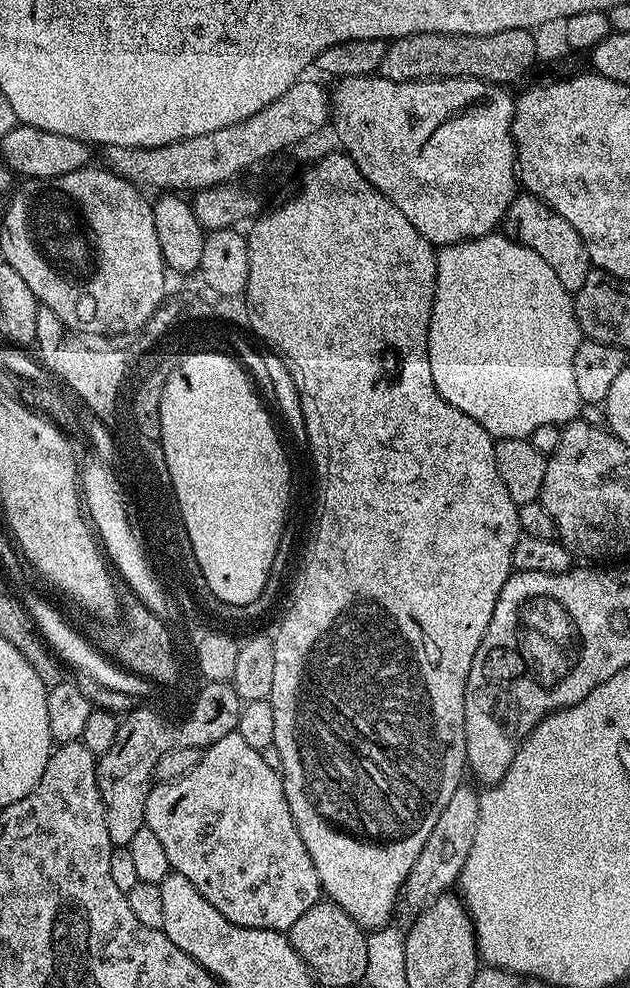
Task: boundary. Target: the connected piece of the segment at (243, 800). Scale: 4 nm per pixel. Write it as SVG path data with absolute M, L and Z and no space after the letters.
M235 732L226 734L226 738L218 738L209 748L203 749L198 766L177 780L165 780L163 782L153 783L152 789L148 792L146 798L146 814L144 815L146 827L154 830L155 836L162 842L162 847L166 849L166 858L170 858L170 866L173 872L183 874L187 880L222 914L222 918L230 918L238 926L250 926L254 930L274 930L275 932L287 933L289 928L310 910L310 906L319 904L322 899L322 889L318 870L314 870L314 862L310 862L310 854L306 854L306 846L298 834L298 826L294 826L294 818L290 814L290 806L286 802L284 793L284 781L280 779L280 773L277 769L266 766L264 753L254 750L254 746L248 743Z

